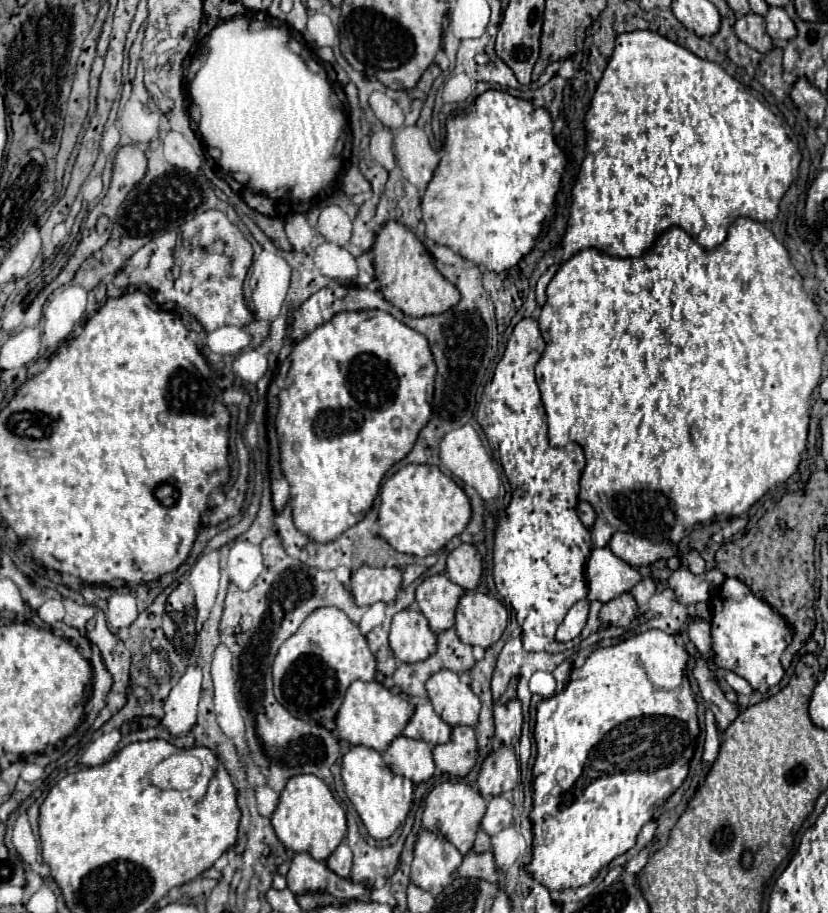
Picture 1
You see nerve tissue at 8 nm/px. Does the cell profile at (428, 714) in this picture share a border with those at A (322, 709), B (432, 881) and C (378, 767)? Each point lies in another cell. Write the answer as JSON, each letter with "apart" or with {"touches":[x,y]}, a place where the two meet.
{"A":"apart","B":"apart","C":"apart"}

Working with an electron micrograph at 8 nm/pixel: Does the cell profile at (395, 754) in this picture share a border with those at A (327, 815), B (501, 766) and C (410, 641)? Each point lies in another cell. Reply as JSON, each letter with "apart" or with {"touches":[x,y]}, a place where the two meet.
{"A":"apart","B":"apart","C":"apart"}

